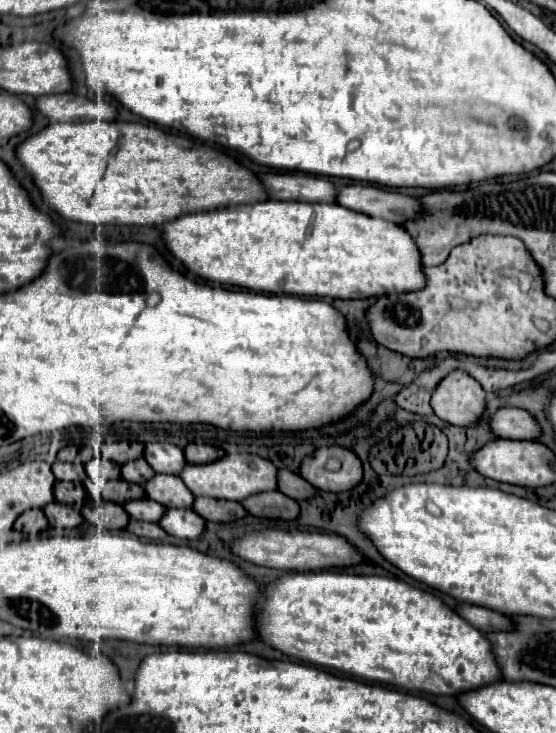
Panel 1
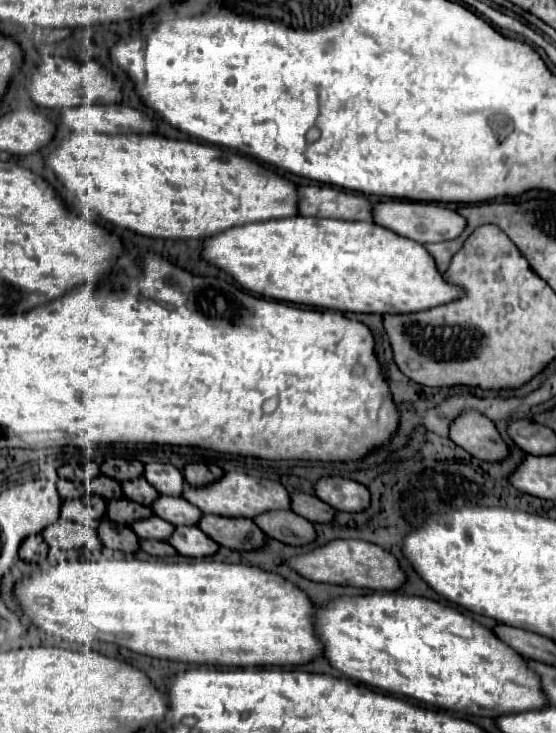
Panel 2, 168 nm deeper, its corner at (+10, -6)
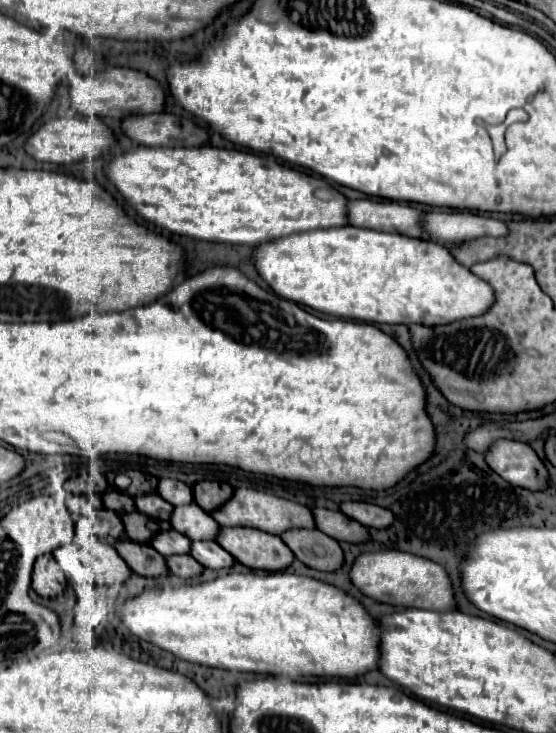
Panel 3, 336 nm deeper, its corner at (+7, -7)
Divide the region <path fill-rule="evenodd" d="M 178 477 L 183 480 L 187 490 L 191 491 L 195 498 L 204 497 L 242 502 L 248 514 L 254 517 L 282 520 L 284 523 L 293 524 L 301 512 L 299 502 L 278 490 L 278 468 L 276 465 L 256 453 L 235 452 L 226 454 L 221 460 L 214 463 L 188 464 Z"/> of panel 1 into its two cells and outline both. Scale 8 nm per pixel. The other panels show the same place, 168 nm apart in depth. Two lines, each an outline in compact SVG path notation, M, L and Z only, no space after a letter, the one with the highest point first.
M235 452L226 454L221 460L214 463L188 464L178 477L183 480L187 490L191 491L195 498L204 497L242 502L256 493L278 491L278 468L274 463L256 453Z
M279 490L250 495L242 504L254 517L282 520L284 523L293 524L301 512L299 502Z

